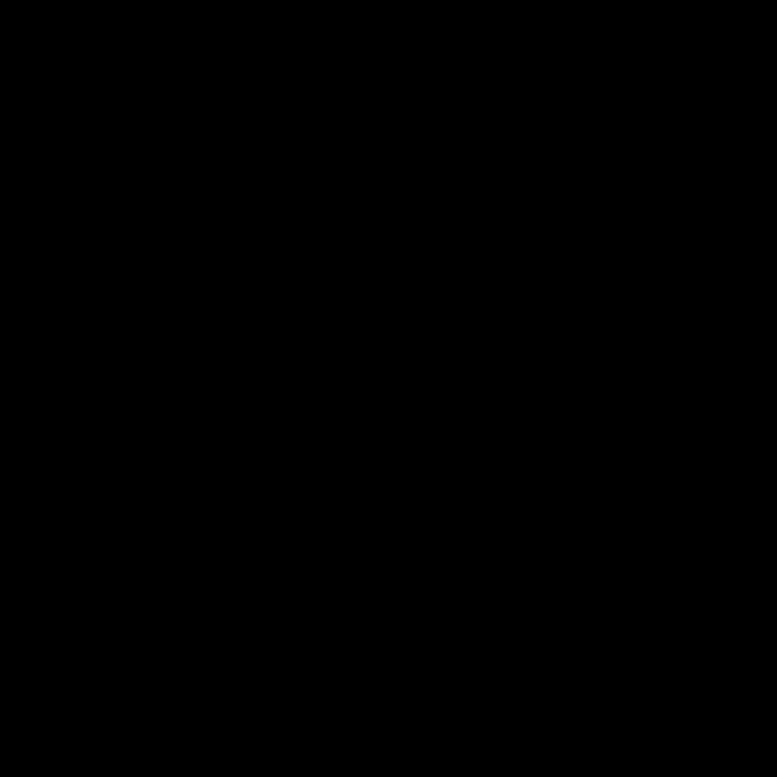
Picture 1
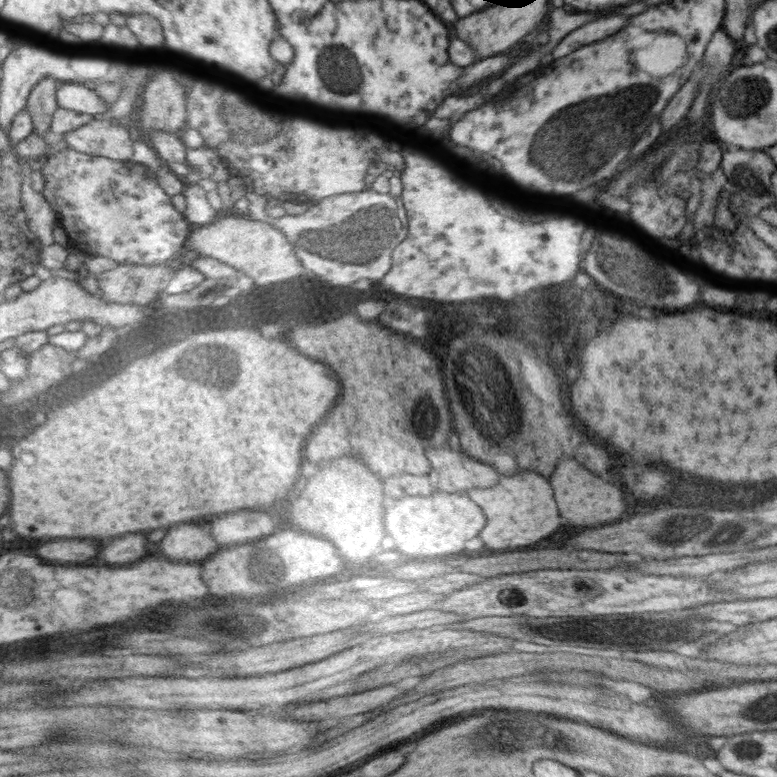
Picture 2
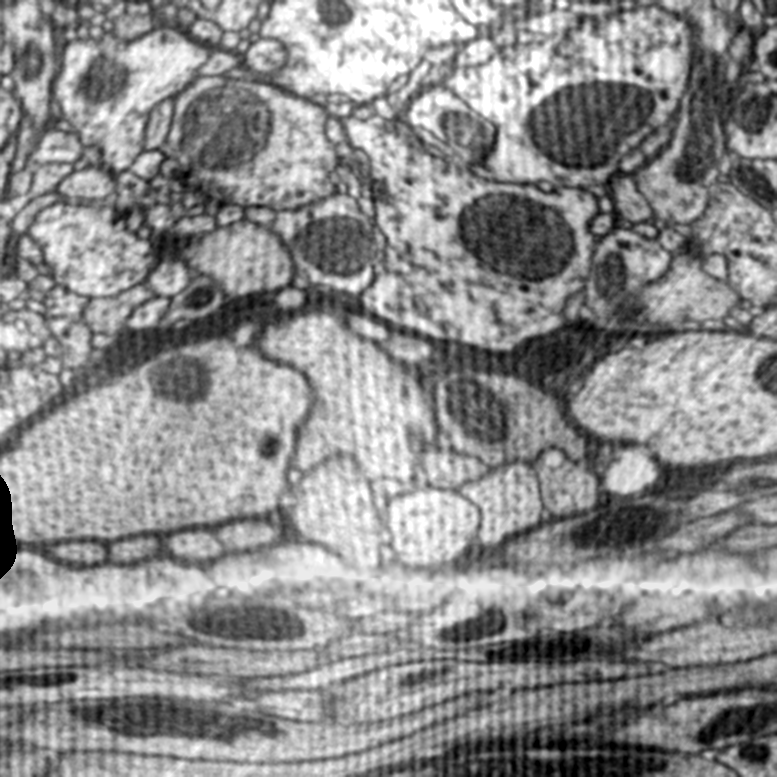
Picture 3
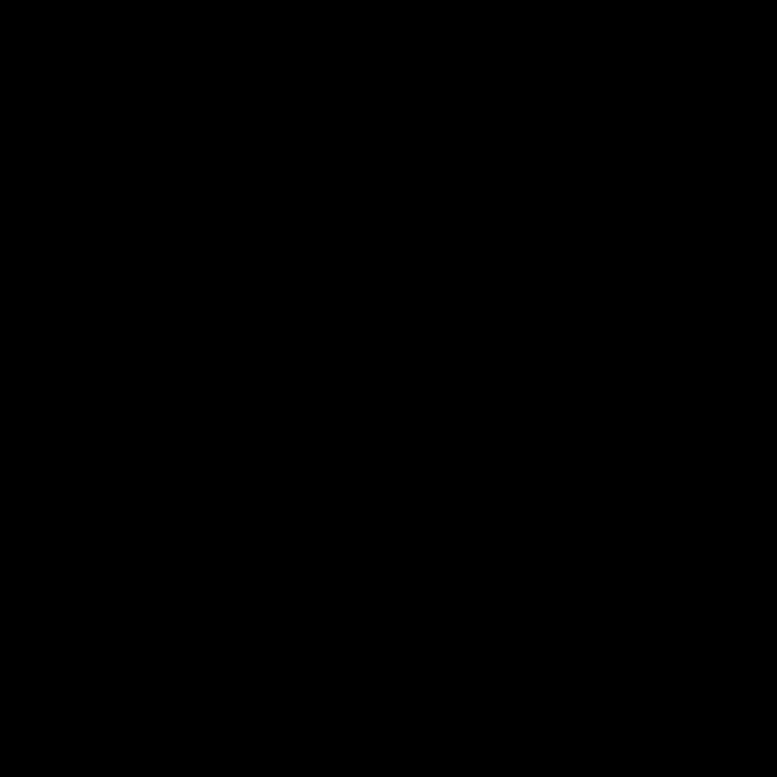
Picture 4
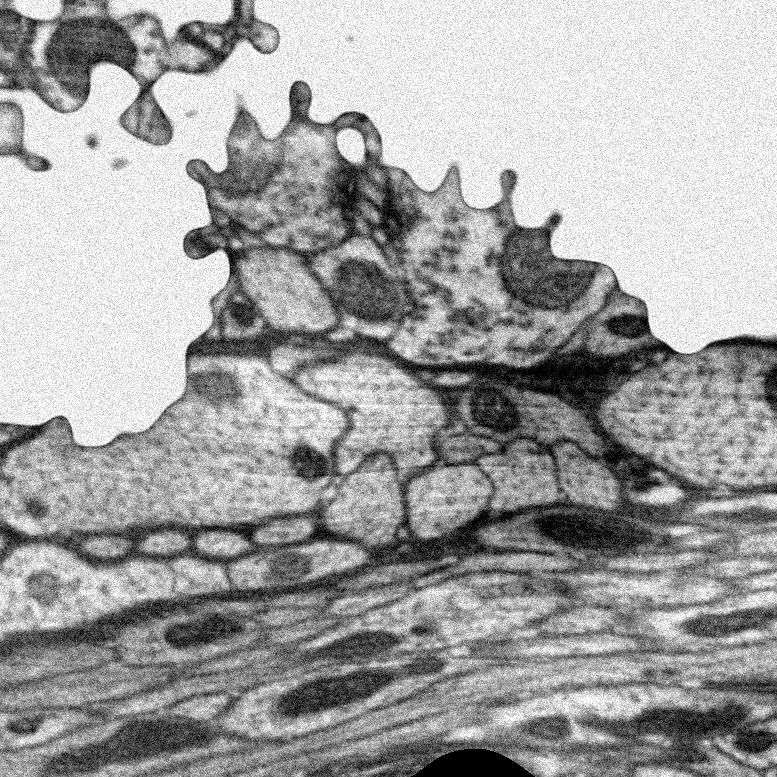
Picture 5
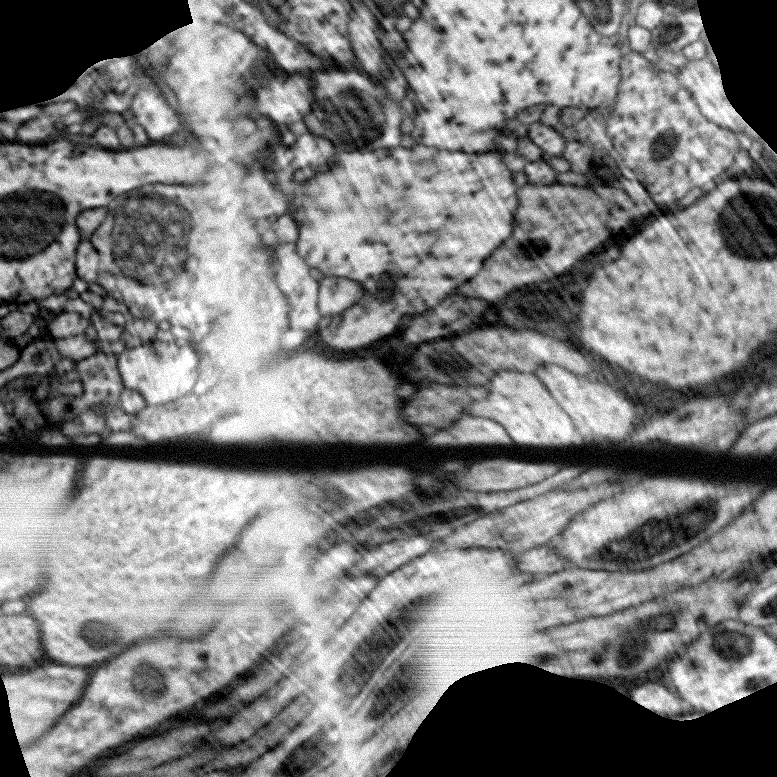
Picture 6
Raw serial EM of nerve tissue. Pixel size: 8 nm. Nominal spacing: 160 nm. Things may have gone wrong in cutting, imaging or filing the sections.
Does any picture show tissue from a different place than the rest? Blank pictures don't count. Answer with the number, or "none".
none

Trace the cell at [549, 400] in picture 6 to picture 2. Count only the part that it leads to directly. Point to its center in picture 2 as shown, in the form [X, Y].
[522, 515]

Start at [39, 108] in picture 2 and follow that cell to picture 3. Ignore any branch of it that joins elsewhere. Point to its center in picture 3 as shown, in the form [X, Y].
[32, 34]

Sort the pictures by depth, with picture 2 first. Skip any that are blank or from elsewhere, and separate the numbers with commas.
2, 3, 5, 6

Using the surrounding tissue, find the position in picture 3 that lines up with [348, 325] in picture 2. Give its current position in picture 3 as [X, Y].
[325, 337]

